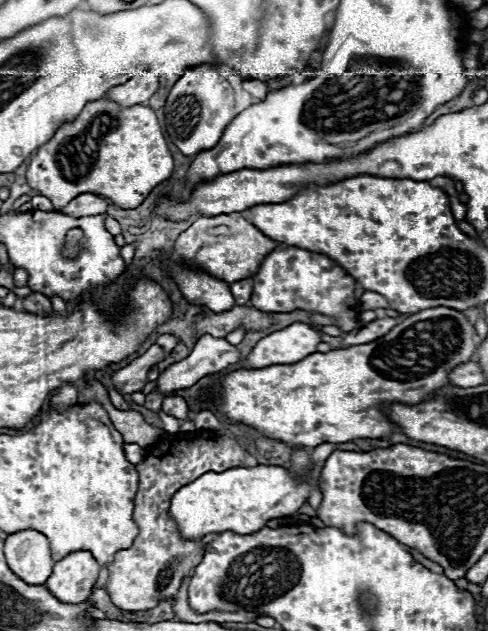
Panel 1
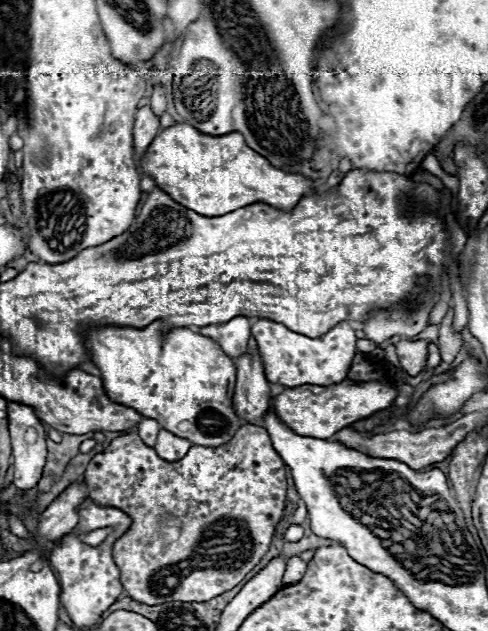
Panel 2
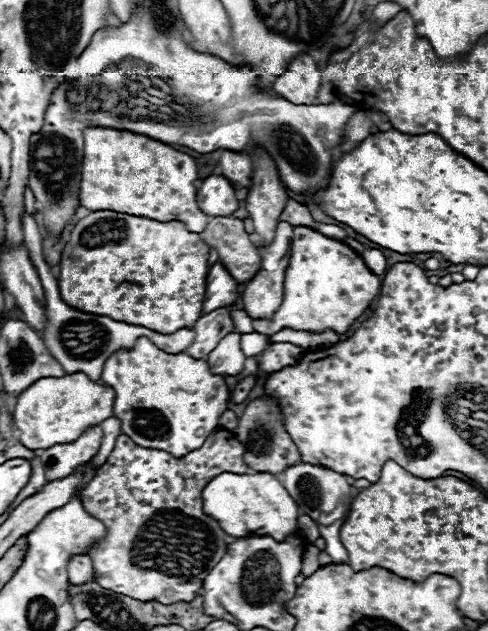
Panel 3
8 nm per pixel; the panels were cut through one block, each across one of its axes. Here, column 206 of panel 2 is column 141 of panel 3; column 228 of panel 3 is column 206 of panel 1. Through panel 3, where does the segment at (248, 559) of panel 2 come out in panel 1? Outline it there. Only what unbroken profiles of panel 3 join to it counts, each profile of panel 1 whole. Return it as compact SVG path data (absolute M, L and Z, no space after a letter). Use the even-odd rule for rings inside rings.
M208 430L186 432L186 434L182 434L182 432L164 434L164 438L160 442L156 442L154 446L148 448L148 454L146 454L144 462L136 464L136 470L140 474L138 492L136 492L136 498L134 498L134 522L138 526L138 536L136 536L134 544L128 550L120 550L116 554L114 562L110 564L110 574L108 574L108 582L106 582L106 592L108 592L108 596L110 596L110 600L116 608L122 608L122 610L148 610L148 608L158 606L158 602L162 602L164 598L176 596L176 590L178 590L182 578L192 572L192 566L196 566L196 562L200 562L204 544L208 544L218 534L206 534L202 540L184 540L184 538L180 538L180 534L176 530L176 524L172 522L172 518L168 518L170 498L180 486L186 486L188 482L194 482L196 478L200 478L206 472L224 472L228 468L242 466L244 464L244 454L246 452L236 442L236 438L232 438L230 434L218 436L218 434L208 432Z

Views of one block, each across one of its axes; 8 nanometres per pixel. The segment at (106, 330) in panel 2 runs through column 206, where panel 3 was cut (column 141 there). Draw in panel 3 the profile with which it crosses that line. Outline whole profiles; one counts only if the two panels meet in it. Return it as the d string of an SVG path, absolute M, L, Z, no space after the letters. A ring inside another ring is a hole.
M138 338L136 346L130 352L120 350L112 354L104 364L102 382L106 386L112 386L116 392L114 416L122 422L122 432L130 436L138 446L164 450L176 458L182 458L184 454L198 450L208 438L208 434L212 434L218 428L220 416L228 410L230 392L224 382L224 376L212 374L208 362L196 360L186 352L180 354L162 352L148 338Z

